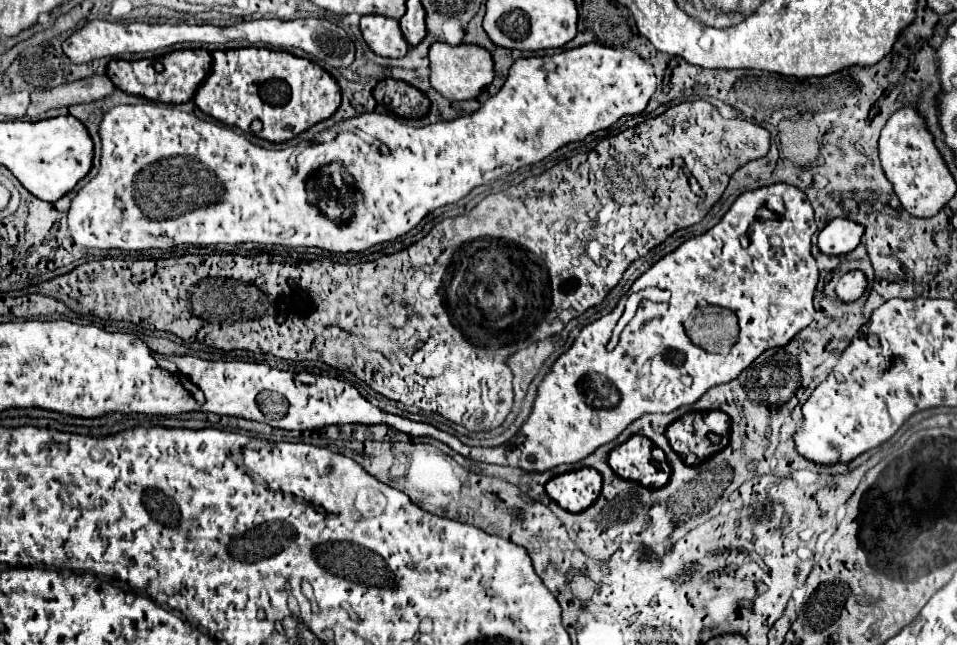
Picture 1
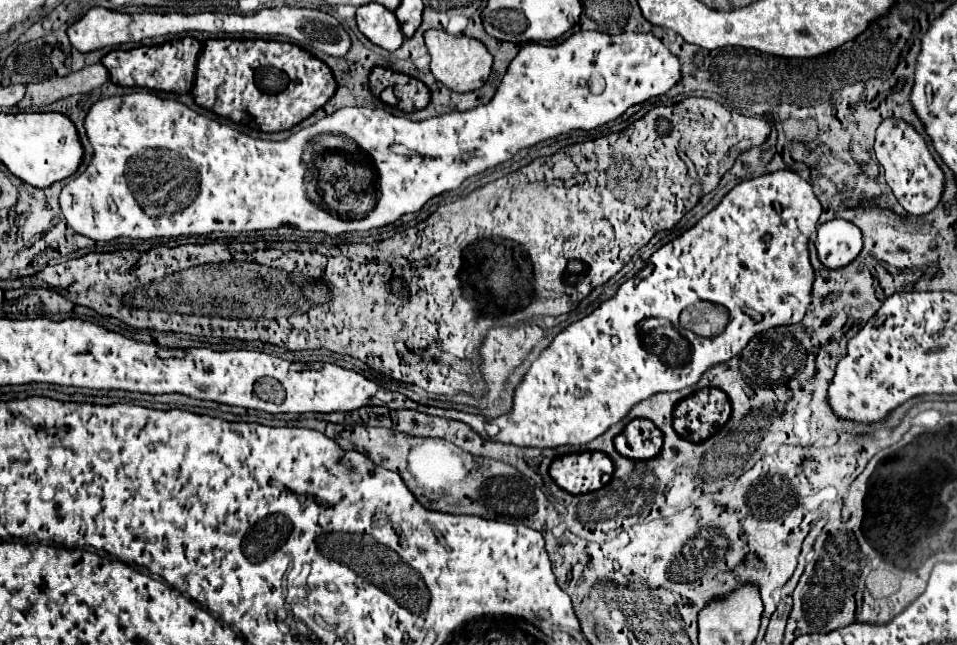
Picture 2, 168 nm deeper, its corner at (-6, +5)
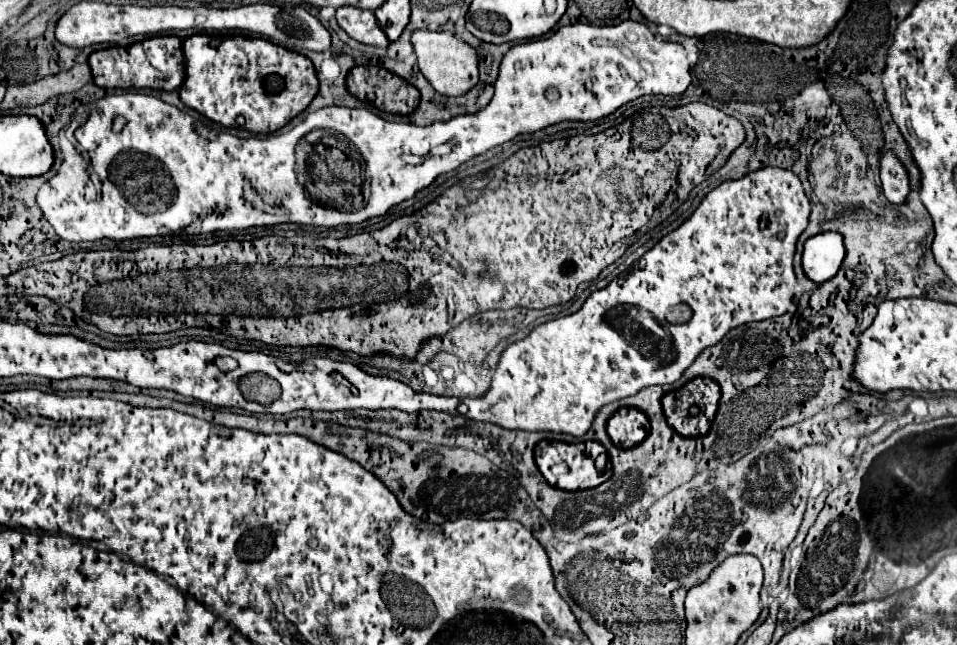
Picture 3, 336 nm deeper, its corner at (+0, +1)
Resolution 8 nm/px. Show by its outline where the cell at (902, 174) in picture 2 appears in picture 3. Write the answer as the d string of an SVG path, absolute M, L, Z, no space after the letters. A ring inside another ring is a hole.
M883 153L881 157L881 181L885 197L891 203L903 203L907 199L909 177L893 153Z

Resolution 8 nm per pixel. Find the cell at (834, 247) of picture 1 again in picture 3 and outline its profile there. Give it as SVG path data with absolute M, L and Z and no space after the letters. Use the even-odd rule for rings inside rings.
M827 231L819 233L805 243L803 251L803 271L815 283L825 283L837 275L845 257L843 237L839 233Z

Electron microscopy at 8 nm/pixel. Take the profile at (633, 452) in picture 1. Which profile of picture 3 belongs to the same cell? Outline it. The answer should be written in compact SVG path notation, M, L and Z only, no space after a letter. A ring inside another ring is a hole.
M621 407L609 417L607 433L615 445L629 449L649 435L649 419L635 407Z

